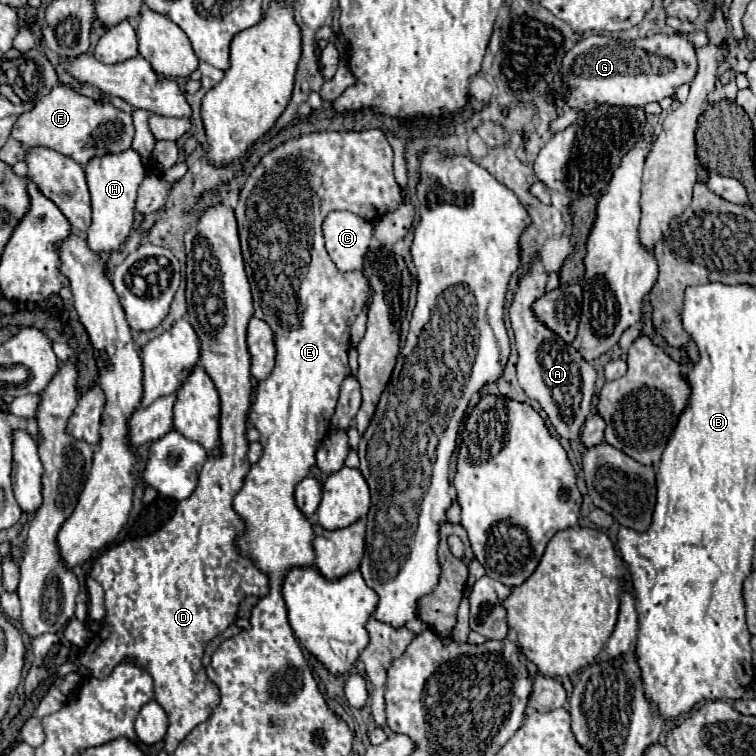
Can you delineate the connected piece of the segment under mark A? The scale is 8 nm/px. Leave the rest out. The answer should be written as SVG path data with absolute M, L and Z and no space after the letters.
M536 257L532 269L520 279L518 291L510 307L510 321L512 321L512 331L516 337L516 349L518 349L518 363L516 363L518 381L524 393L530 399L540 403L540 407L546 411L548 419L552 421L560 437L568 441L580 441L580 431L592 409L592 401L596 393L594 391L596 371L590 363L586 363L580 351L576 351L552 329L540 323L536 313L532 311L532 303L546 293L544 291L546 279L548 275L544 271L544 265Z

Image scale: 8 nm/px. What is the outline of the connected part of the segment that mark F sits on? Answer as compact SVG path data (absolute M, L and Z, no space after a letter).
M56 85L32 111L22 113L12 129L12 137L16 137L24 149L26 147L50 147L54 151L62 151L62 155L72 157L76 163L86 165L94 157L102 157L108 153L122 153L130 149L134 139L132 115L116 109L108 101L94 101L70 85Z

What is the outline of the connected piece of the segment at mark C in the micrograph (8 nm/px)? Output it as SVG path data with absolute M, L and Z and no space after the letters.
M334 211L326 217L322 229L334 265L342 273L362 271L364 255L372 239L372 223L348 211Z

